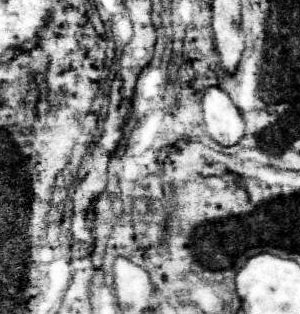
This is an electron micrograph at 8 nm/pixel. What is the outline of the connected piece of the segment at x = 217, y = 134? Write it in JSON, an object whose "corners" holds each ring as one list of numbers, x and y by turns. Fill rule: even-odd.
{"corners":[[209,87,205,91,203,115,207,133,219,145,235,145,245,135,245,119,241,111,233,105,231,97,219,87]]}

